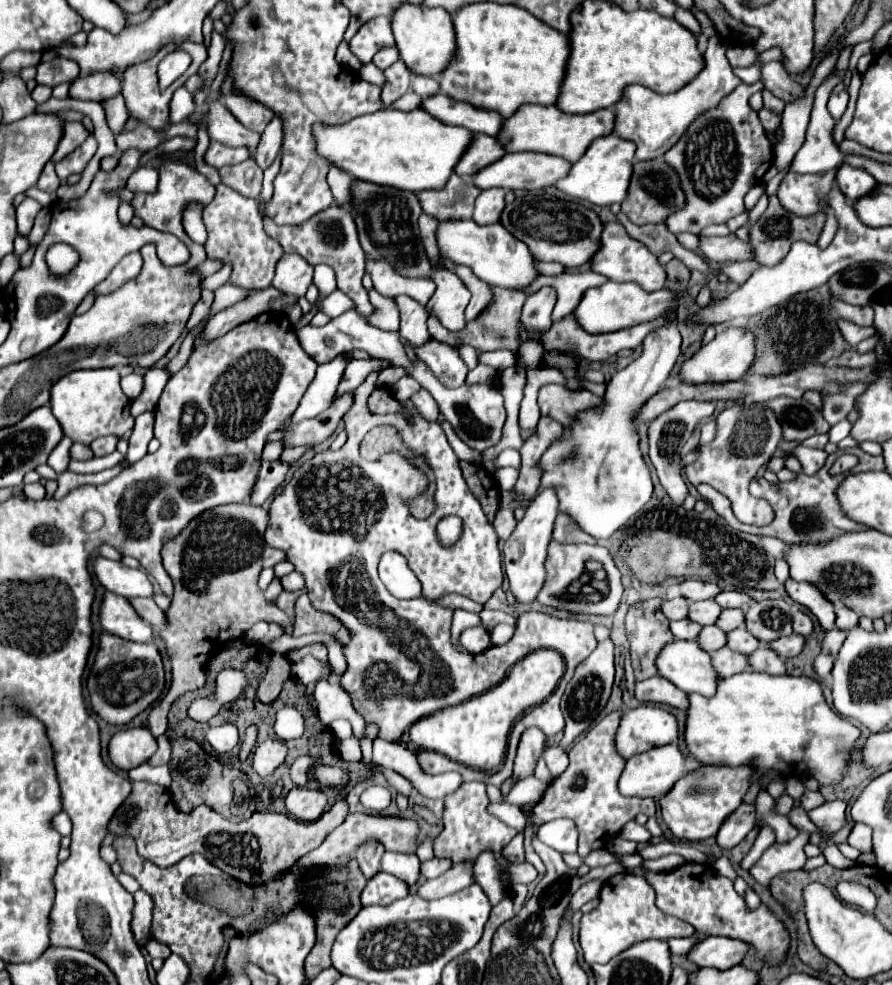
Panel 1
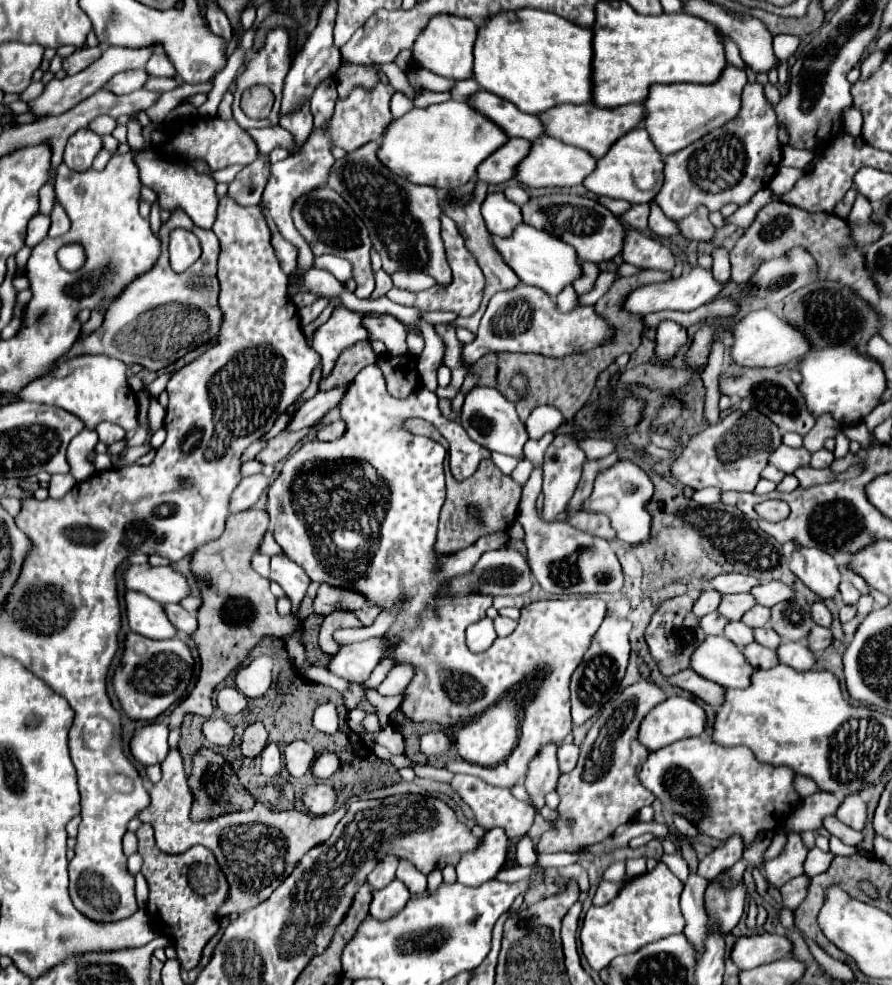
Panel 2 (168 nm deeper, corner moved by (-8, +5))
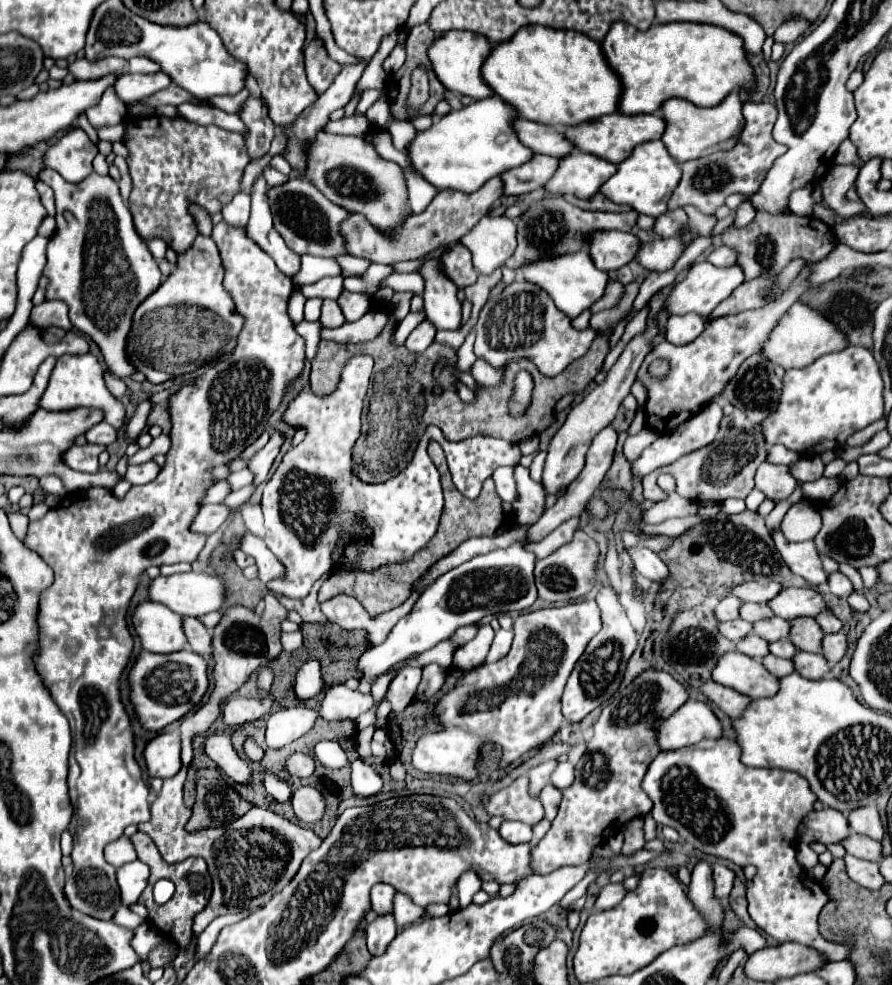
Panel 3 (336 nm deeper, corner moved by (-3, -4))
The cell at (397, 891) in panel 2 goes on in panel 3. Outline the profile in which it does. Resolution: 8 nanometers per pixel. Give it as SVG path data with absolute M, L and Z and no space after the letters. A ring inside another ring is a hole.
M393 914L377 916L371 924L367 924L365 938L367 938L367 948L369 948L371 956L383 954L383 950L387 950L389 942L395 938L395 934L397 934L397 928L393 922Z

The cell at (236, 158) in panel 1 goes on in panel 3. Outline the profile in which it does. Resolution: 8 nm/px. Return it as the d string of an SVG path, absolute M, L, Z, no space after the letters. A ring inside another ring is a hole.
M149 116L149 118L127 122L123 144L129 150L127 164L133 180L129 208L133 214L135 230L143 240L151 240L151 238L165 240L165 244L177 254L187 252L191 248L191 242L199 236L195 220L189 214L189 206L197 204L205 208L209 216L221 212L223 206L227 206L227 202L231 202L231 198L241 190L243 170L251 160L245 148L245 138L241 134L227 132L219 126L199 126L195 122L181 120L181 116L175 118Z

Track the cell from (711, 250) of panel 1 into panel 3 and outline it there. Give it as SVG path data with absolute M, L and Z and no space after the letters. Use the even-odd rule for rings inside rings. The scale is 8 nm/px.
M683 208L679 210L669 210L665 214L661 214L657 220L655 220L655 226L653 226L653 232L659 234L661 238L671 238L679 232L679 228L687 224L687 214Z

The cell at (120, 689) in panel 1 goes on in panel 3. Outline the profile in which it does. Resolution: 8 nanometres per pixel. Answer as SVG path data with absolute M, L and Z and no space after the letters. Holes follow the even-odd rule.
M143 650L131 670L131 702L135 704L141 726L153 732L163 730L191 712L203 700L207 688L207 662L191 650L173 654L151 654Z

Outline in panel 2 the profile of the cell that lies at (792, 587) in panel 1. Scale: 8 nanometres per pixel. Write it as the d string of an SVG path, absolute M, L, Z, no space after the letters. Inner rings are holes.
M796 547L790 569L820 599L832 599L838 595L842 573L838 571L834 559L822 549Z

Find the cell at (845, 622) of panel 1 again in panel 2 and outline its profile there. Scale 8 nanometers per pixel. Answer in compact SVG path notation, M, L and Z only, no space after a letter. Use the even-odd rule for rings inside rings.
M842 581L842 583L840 583L840 595L842 595L844 605L856 605L858 599L860 599L858 589L856 589L850 581Z

